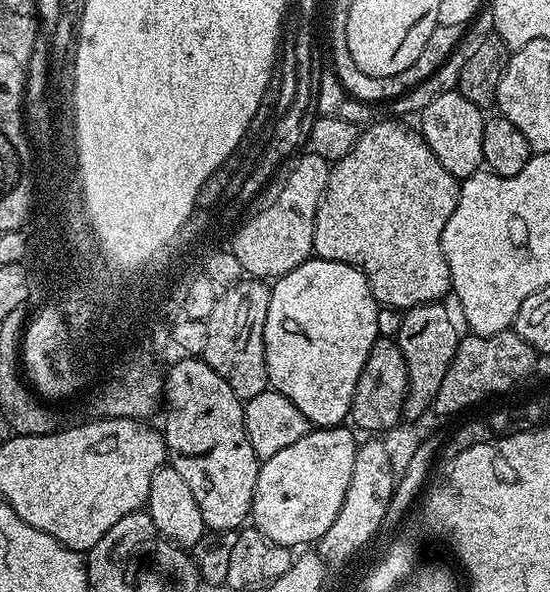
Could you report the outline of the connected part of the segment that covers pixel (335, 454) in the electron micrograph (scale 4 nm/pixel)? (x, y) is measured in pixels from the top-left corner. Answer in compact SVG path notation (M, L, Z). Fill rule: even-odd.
M348 425L309 430L308 435L294 441L294 445L286 445L286 449L274 453L274 457L263 460L252 498L251 526L270 537L270 541L289 549L300 549L296 547L303 543L315 544L323 539L330 525L334 525L334 517L338 517L342 501L346 501L346 489L350 489L358 446L358 439L352 436L351 430L353 428Z

